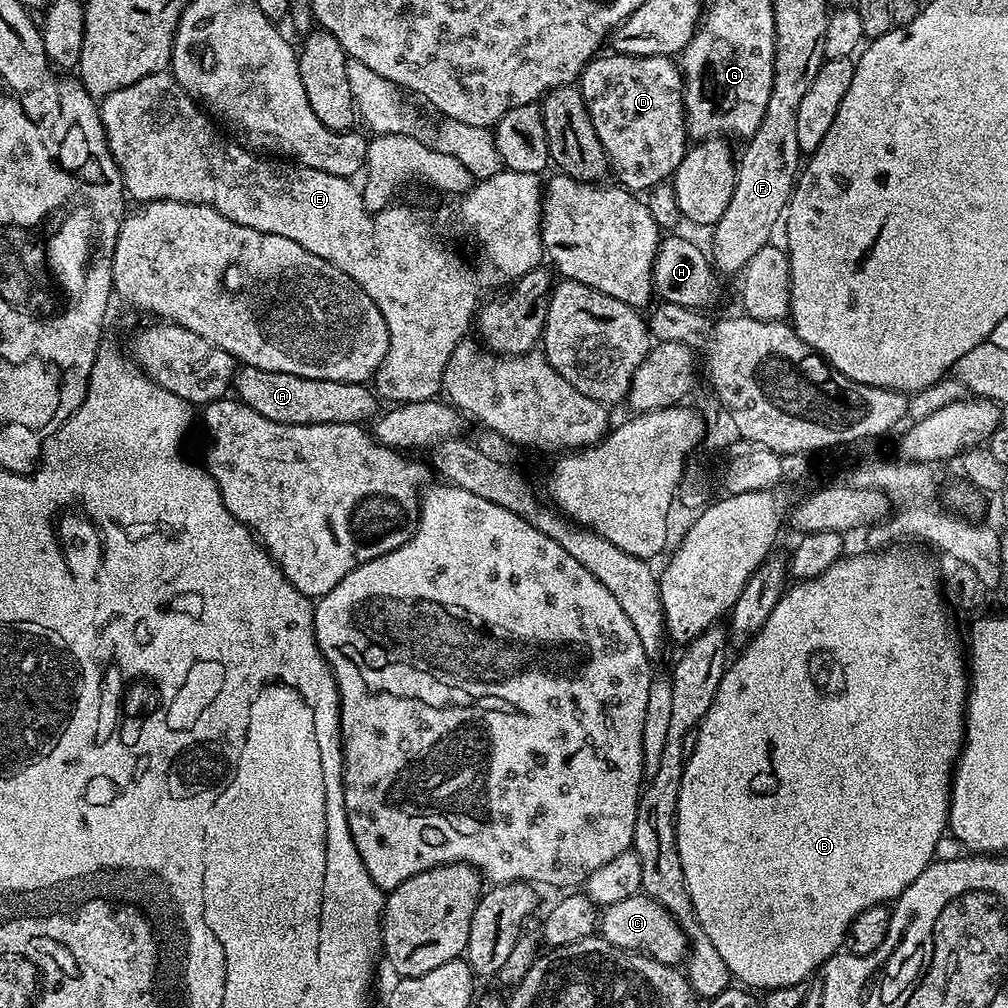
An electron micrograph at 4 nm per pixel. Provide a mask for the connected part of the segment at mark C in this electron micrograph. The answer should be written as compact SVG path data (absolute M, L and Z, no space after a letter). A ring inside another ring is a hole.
M643 894L607 905L599 913L598 932L614 946L630 952L643 952L645 956L653 956L663 964L683 965L690 951L688 935L681 930L680 923L659 902Z

